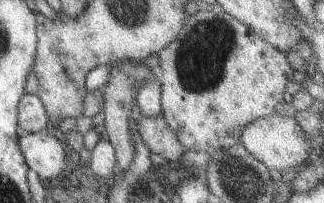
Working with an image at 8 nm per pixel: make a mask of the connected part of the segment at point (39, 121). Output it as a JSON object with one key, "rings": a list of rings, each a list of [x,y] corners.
{"rings":[[[32,72],[27,83],[29,92],[22,99],[19,111],[19,124],[28,133],[44,131],[52,123],[49,109],[38,95],[40,85],[40,77]]]}

